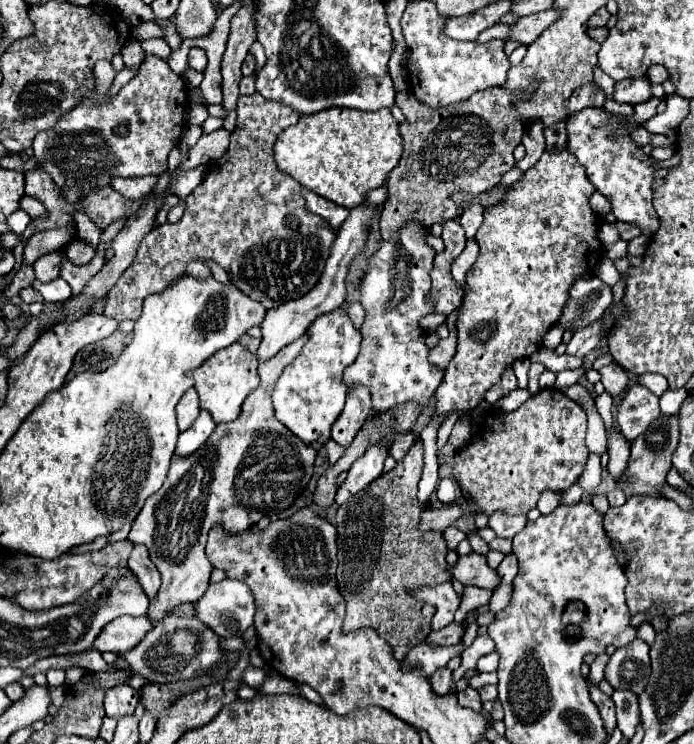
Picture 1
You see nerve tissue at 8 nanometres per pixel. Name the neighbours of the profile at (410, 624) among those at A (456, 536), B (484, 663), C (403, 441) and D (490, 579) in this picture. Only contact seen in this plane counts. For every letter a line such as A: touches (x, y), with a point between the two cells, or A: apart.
A: touches (444, 540)
B: apart
C: touches (408, 450)
D: touches (447, 572)

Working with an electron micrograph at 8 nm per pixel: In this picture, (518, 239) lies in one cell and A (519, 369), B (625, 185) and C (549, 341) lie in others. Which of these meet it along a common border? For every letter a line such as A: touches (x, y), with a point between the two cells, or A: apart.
A: touches (518, 359)
B: touches (583, 168)
C: touches (545, 333)

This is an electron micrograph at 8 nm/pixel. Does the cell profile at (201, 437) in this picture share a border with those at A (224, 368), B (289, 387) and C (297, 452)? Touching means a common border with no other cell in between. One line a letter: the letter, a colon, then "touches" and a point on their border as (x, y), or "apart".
A: touches (210, 415)
B: apart
C: touches (198, 448)

